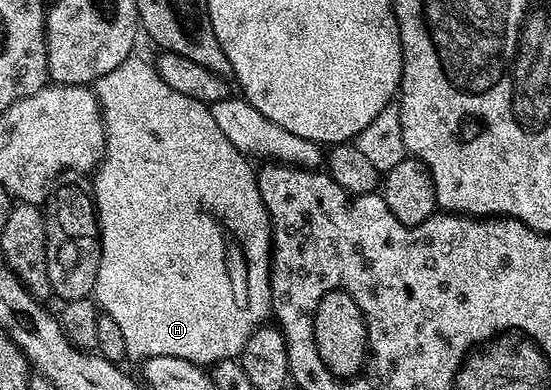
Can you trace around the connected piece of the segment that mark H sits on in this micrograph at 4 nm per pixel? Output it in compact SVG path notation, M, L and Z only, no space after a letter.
M130 56L126 62L119 64L119 68L115 68L111 72L107 72L102 78L97 79L95 83L95 93L97 102L101 106L101 117L105 120L105 155L101 157L101 165L95 171L97 179L93 182L92 197L95 199L95 209L97 211L97 221L99 223L99 237L101 240L101 259L99 260L99 276L97 277L97 289L95 291L96 301L99 303L100 309L104 313L111 316L111 320L115 320L115 324L119 324L119 328L123 328L123 340L125 341L125 349L128 357L144 360L151 356L179 356L183 360L191 360L198 364L216 364L222 362L225 358L236 359L242 348L247 344L247 340L251 340L251 336L260 328L266 325L267 319L271 314L271 299L269 297L269 272L271 269L271 251L273 248L273 227L269 224L269 213L263 204L263 196L259 194L259 184L257 183L257 170L254 164L246 155L238 151L231 141L227 140L222 129L215 124L215 119L209 111L209 106L204 102L183 96L183 92L175 92L175 88L171 88L171 84L163 81L157 75L156 65L144 62L138 56Z

